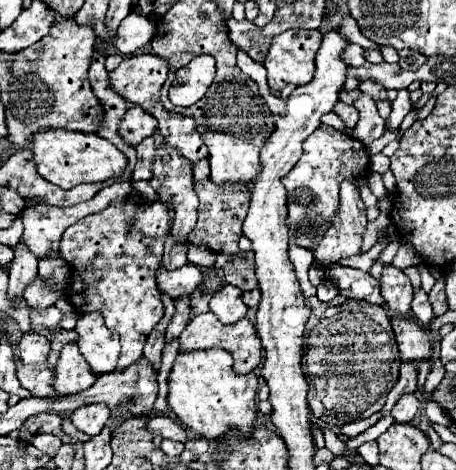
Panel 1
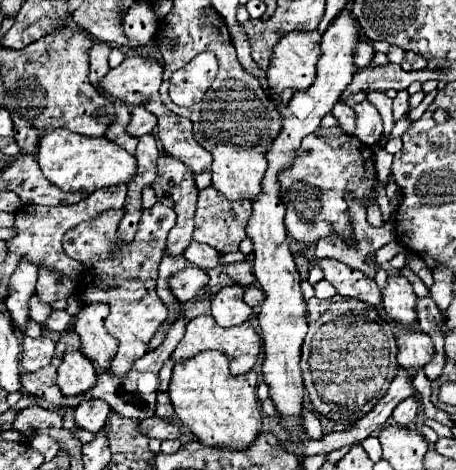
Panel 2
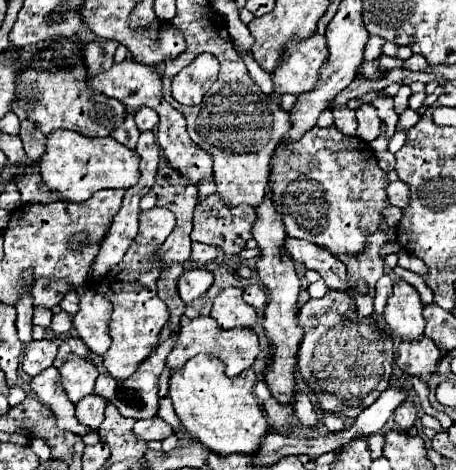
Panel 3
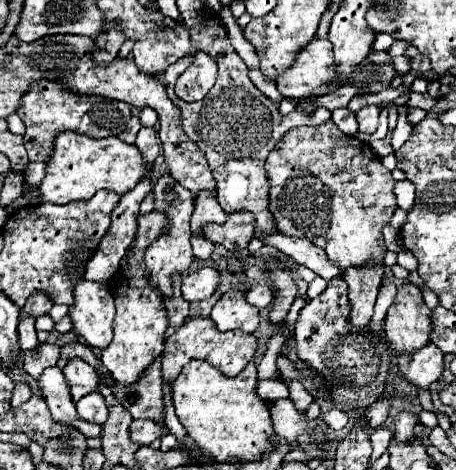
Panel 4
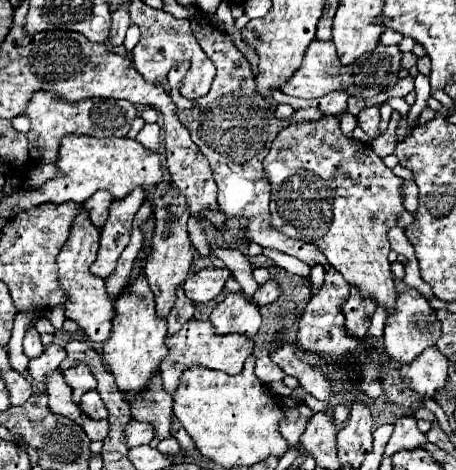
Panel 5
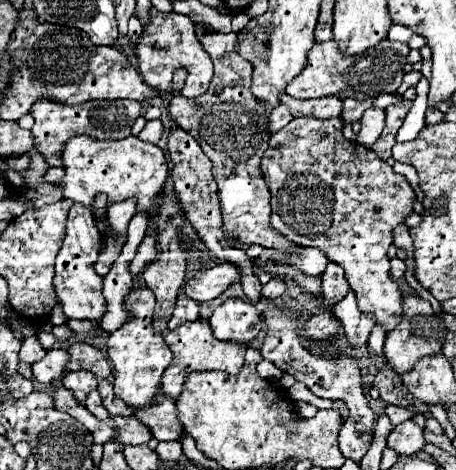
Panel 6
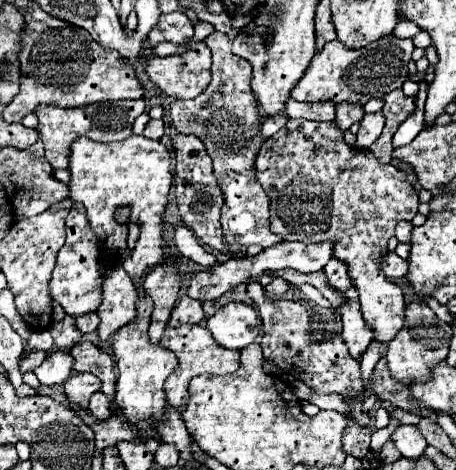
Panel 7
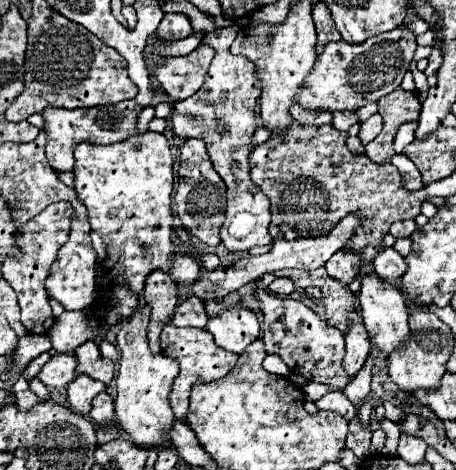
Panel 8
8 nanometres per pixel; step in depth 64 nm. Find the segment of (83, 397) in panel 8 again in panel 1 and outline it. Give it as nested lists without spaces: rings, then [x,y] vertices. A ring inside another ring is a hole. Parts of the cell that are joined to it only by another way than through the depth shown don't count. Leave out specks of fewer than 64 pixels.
[[[66,344],[62,348],[60,360],[56,364],[56,378],[54,388],[60,394],[76,394],[88,390],[96,382],[94,372],[90,370],[84,356],[78,352],[76,344]]]

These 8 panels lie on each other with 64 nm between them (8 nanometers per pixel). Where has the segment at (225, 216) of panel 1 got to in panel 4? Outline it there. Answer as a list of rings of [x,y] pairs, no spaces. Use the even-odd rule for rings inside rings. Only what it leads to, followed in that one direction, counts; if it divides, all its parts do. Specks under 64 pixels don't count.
[[[248,212],[228,214],[228,220],[222,226],[206,224],[202,234],[210,242],[222,244],[228,252],[240,252],[254,238],[254,218]]]

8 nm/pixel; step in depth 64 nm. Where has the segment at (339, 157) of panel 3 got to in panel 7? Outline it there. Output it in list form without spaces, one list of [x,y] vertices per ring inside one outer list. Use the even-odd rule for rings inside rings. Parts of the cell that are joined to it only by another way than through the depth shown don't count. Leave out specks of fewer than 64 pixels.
[[[288,120],[282,130],[270,136],[256,156],[256,180],[270,198],[270,230],[282,240],[296,242],[334,242],[334,256],[344,260],[350,268],[352,284],[360,292],[360,306],[366,324],[372,328],[376,340],[388,346],[390,340],[404,328],[404,294],[402,288],[390,282],[382,270],[380,260],[388,252],[388,238],[394,236],[394,226],[400,220],[412,220],[418,214],[418,194],[406,182],[404,172],[392,164],[380,164],[366,152],[354,150],[344,142],[342,130],[334,122]]]

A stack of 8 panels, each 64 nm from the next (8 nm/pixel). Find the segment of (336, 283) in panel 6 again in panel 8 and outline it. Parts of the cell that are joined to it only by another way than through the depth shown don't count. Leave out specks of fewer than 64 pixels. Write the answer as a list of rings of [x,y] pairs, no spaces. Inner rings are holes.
[[[340,250],[334,252],[332,258],[326,262],[326,272],[344,284],[350,284],[358,272],[358,264],[360,264],[360,254],[352,250]]]

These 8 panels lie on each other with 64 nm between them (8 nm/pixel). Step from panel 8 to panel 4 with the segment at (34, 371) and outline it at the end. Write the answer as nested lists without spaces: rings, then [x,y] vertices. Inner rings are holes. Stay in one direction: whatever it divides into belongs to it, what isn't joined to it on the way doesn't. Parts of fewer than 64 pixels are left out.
[[[28,316],[26,320],[20,322],[18,326],[20,332],[20,350],[22,352],[34,352],[38,348],[38,338],[36,338],[36,328],[34,328],[34,318]]]

